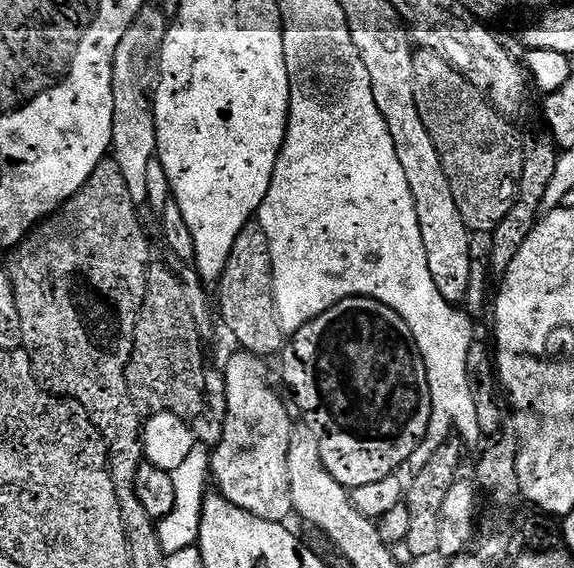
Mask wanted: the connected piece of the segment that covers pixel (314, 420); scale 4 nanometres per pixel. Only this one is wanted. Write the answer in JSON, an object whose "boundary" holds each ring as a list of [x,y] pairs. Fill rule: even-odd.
{"boundary":[[[346,299],[337,305],[330,307],[325,313],[321,313],[312,323],[306,323],[295,335],[286,340],[281,352],[283,359],[283,383],[291,390],[295,398],[295,407],[303,414],[303,419],[316,431],[321,453],[321,461],[329,473],[345,488],[354,489],[361,485],[373,485],[373,481],[385,481],[385,477],[396,474],[399,466],[410,464],[413,453],[419,448],[420,443],[427,437],[429,421],[431,420],[431,394],[427,384],[427,374],[423,358],[413,341],[413,333],[409,333],[409,325],[393,309],[389,309],[381,301],[376,299]]]}

